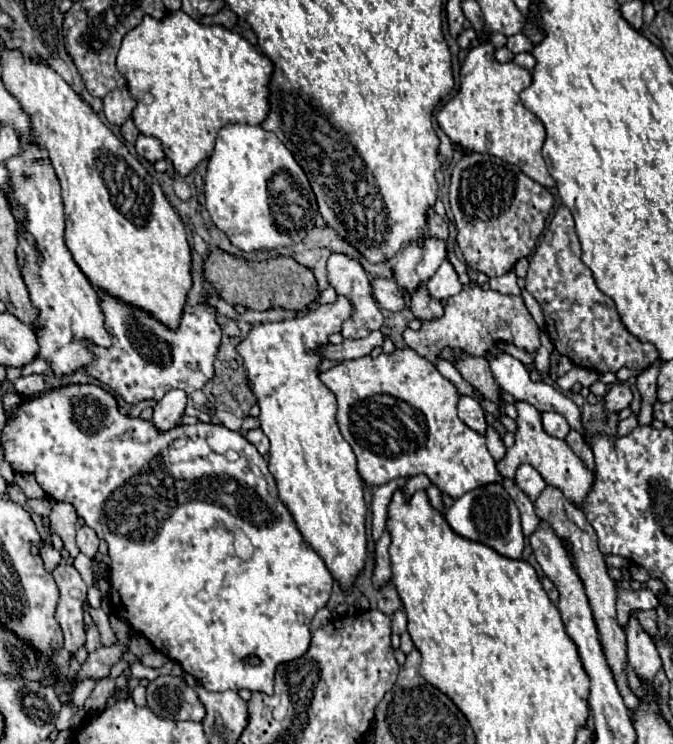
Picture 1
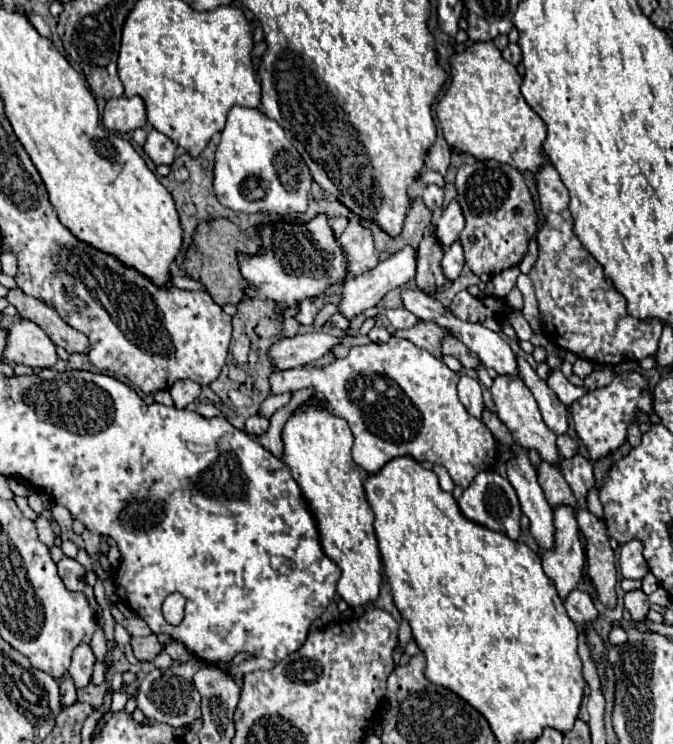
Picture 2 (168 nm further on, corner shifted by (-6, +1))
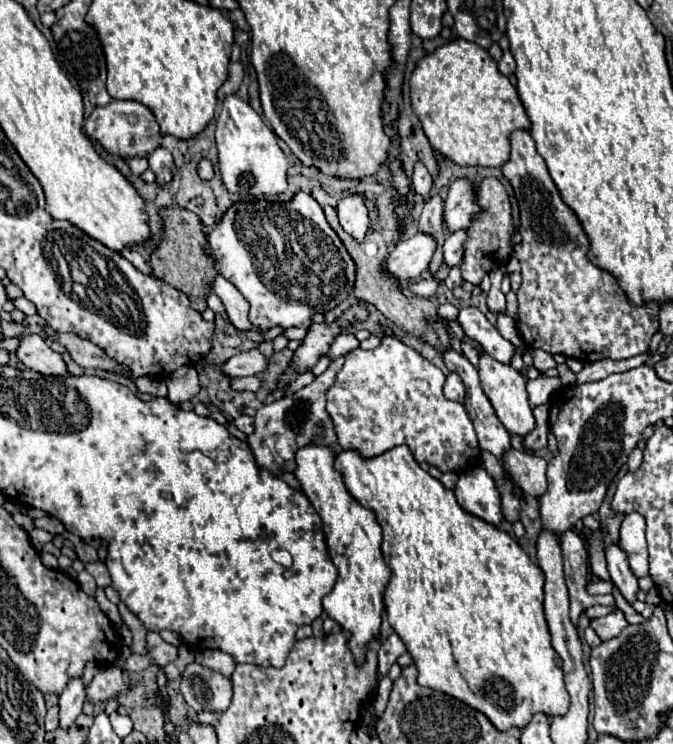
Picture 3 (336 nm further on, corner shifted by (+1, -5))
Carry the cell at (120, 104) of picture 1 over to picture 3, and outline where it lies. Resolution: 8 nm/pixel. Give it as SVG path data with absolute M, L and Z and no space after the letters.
M110 101L104 107L96 107L93 113L85 121L84 131L93 141L100 141L106 151L120 155L122 159L130 159L134 155L146 157L156 145L160 145L160 129L150 113L148 107L144 107L138 101Z

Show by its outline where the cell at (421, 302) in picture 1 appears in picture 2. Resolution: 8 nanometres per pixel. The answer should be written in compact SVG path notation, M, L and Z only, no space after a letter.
M431 223L425 233L423 241L417 247L419 251L419 261L417 261L417 287L425 293L437 291L445 283L445 275L441 269L441 259L443 259L443 245L435 237L435 225Z

